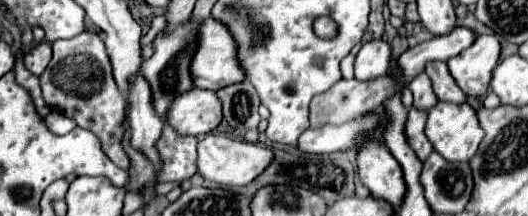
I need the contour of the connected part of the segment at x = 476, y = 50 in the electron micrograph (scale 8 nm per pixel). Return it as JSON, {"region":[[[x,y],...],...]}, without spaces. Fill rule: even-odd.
{"region":[[[478,36],[476,42],[448,60],[450,74],[468,96],[484,96],[492,70],[500,58],[500,40],[496,36]]]}

